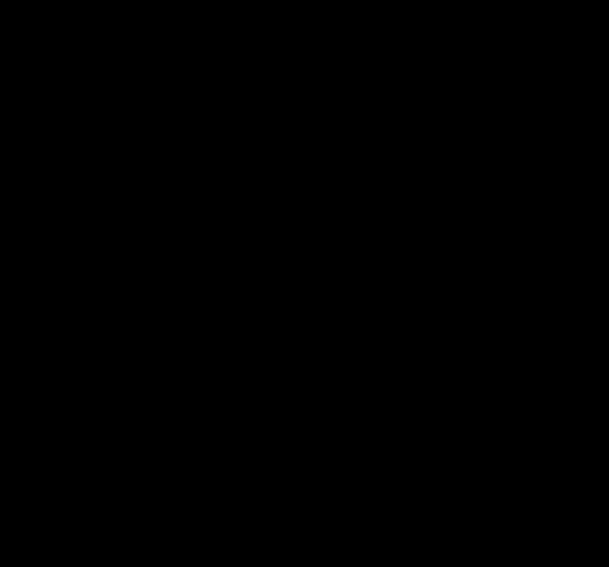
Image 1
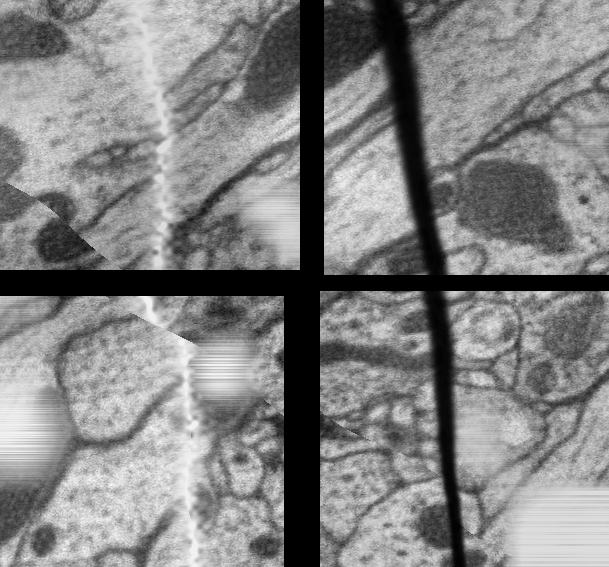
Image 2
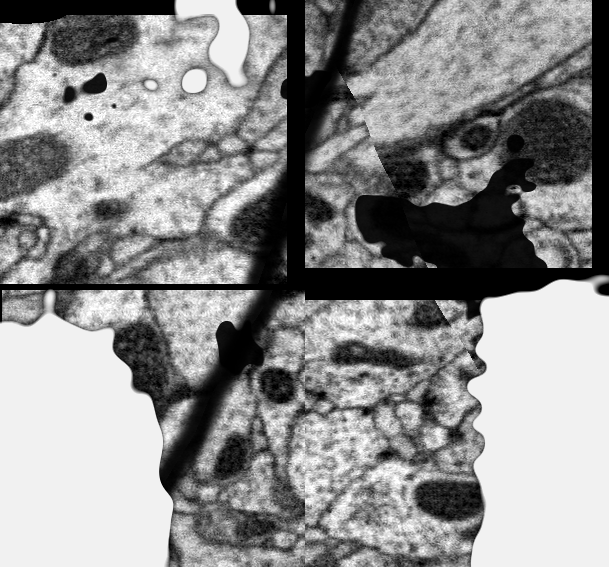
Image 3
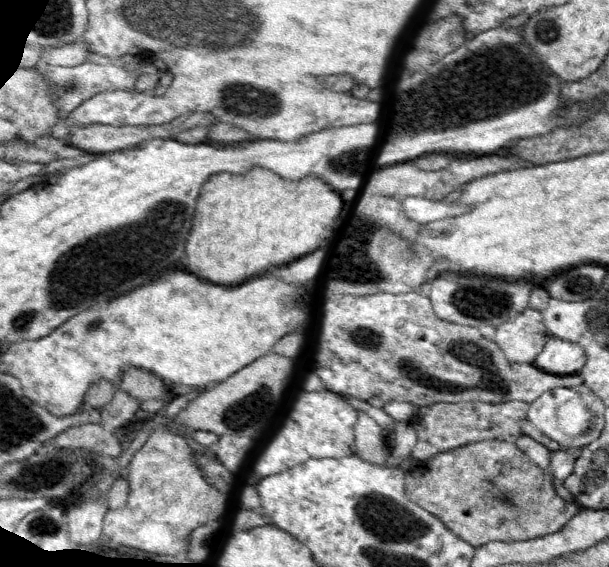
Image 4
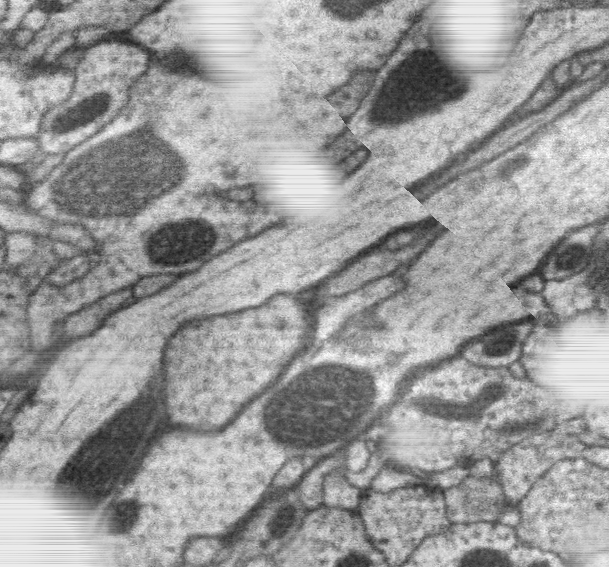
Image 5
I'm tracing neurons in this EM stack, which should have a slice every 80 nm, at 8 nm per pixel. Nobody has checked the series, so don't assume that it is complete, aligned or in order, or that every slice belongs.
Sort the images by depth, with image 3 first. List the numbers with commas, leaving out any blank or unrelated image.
3, 4, 2, 5

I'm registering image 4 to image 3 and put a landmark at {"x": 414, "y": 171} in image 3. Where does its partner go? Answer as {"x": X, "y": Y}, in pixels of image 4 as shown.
{"x": 510, "y": 292}

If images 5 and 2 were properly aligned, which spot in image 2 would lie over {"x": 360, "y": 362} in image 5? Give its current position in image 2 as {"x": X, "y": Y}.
{"x": 221, "y": 322}

